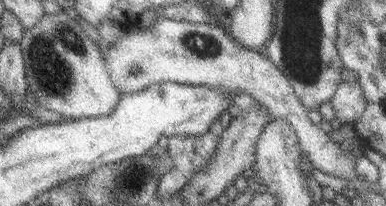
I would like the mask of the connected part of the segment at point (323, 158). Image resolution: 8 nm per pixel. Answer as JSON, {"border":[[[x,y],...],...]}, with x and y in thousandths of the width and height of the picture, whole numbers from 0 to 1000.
{"border":[[[417,87],[381,141],[358,121],[342,141],[321,141],[313,184],[293,218],[275,204],[264,214],[272,228],[259,238],[262,272],[282,340],[288,393],[313,466],[355,451],[389,413],[422,398],[645,451],[692,534],[702,573],[756,617],[780,743],[808,791],[808,811],[863,859],[886,859],[920,888],[935,879],[917,816],[930,743],[922,728],[902,748],[886,738],[883,694],[870,689],[852,646],[801,578],[785,505],[775,495],[775,471],[764,461],[728,340],[702,306],[679,243],[661,252],[609,214],[580,112],[516,117]]]}

